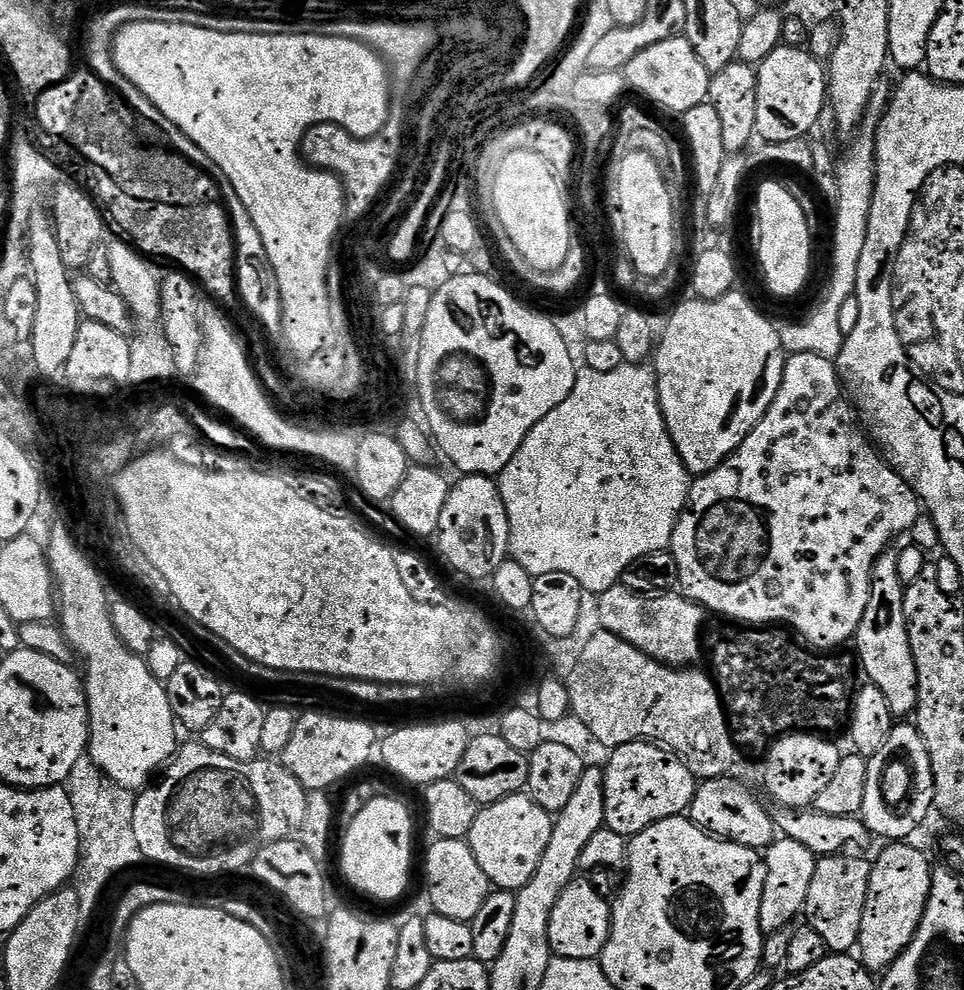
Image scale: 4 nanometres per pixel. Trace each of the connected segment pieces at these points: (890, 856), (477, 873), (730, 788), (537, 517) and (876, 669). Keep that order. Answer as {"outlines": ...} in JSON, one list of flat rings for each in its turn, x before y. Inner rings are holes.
{"outlines":[[[892,842,885,848,888,849,877,860,871,861,870,886,866,894,866,910,862,914,862,930,858,945,859,959,873,974,883,973,908,949,910,942,916,937,932,889,934,864,933,861,928,861,928,856,922,849,915,848,912,842]],[[436,838,431,842,433,844,424,856,424,880,428,883,431,911,438,916,471,922,478,910,482,910,490,891,486,874,482,874,482,866,478,866,478,858,474,858,474,850,470,850,467,839]],[[726,775,703,781,692,799,690,819,702,831,719,836,722,840,747,848,766,850,778,836,776,823,772,821,772,812,760,805,759,798,742,781,732,779,731,775]],[[626,362,618,366,618,370,610,370,606,374,581,367,576,373,574,390,570,390,566,402,562,402,562,406,554,406,554,410,550,410,550,414,546,414,546,418,542,418,542,422,538,422,538,426,534,426,530,434,526,434,526,442,518,446,518,454,514,454,514,458,510,458,510,462,500,471,498,483,510,522,508,550,511,559,526,566,526,570,533,578,542,574,570,574,573,578,578,578,585,592,599,594,613,588,632,563,645,558,646,555,665,551,671,545,674,526,688,505,690,473,668,433,660,409,655,371,644,362,639,364]],[[889,550,880,556,874,566,872,575,870,602,866,602,866,614,862,614,862,622,854,637,854,645,860,651,858,664,865,672,867,679,882,694,886,694,886,702,890,702,893,717,908,718,915,713,918,702,918,678,914,666,914,654,910,650,910,634,906,634,906,606,904,590,906,585,898,576,896,552]]]}

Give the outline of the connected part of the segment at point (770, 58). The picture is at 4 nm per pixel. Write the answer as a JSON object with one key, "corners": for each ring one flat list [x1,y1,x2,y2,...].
{"corners":[[781,44,757,65,756,134,763,143,786,143,809,135,828,102,827,71,821,64,807,49]]}

